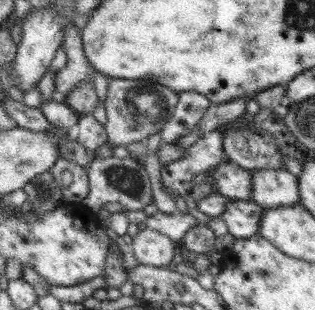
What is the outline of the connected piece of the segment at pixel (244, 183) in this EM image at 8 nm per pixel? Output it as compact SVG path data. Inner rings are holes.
M231 162L218 164L209 171L209 181L214 192L231 199L250 201L252 193L252 171L245 170Z

